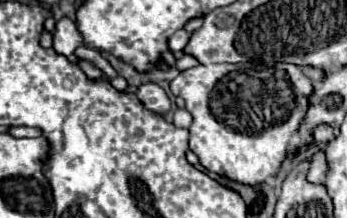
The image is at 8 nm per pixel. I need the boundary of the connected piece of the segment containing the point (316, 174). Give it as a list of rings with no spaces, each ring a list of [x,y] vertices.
[[[313,156],[313,158],[311,158],[311,168],[309,168],[307,180],[309,180],[309,182],[315,182],[315,184],[321,184],[321,182],[325,180],[325,174],[327,174],[325,158],[323,158],[323,156]]]

